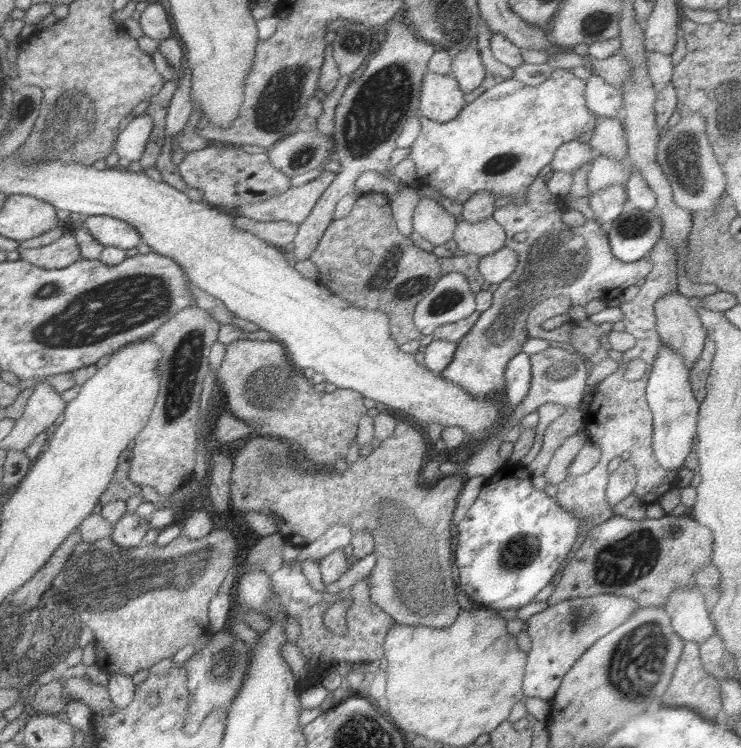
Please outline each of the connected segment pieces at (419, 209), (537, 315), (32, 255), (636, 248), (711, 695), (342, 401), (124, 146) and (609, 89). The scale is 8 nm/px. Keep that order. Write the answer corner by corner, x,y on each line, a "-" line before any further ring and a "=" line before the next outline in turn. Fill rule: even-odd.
425,196
417,202
413,210
413,232
417,232
423,240
431,242
433,248
445,244
447,240
453,240
455,228
455,218
447,214
437,200
=
551,296
543,302
539,302
535,308
531,308
531,312
527,314
525,320
525,330
529,338
541,338
541,340
555,340
555,342
571,342
569,338
569,322
555,328
555,330
543,330
543,324
559,314
567,314
567,310
571,308
571,302
567,300
567,296
=
63,232
59,240
53,244
47,244
43,248
17,248
21,262
27,262
35,268
43,270
59,270
75,264
81,258
79,244
71,232
=
627,206
625,212
607,226
607,232
613,258
623,264
631,264
645,258
661,240
663,224
659,216
=
685,642
681,658
679,658
679,662
675,666
671,682
669,682
667,690
665,690
665,694
661,696
661,700
663,700
665,706
691,708
693,712
697,712
699,716
709,718
709,720
713,720
715,714
719,710
723,710
723,698
721,698
721,690
719,690
719,682
717,682
717,678
713,678
711,674
707,674
703,670
701,660
699,660
699,644
697,642
=
243,336
225,344
225,354
215,370
217,386
227,400
233,416
247,422
261,422
257,436
285,438
301,452
303,460
313,466
331,466
335,456
347,454
347,446
355,440
357,422
367,412
357,392
337,388
331,394
317,394
311,382
291,364
285,348
273,340
245,340
=
147,114
137,116
133,122
127,124
127,128
123,128
119,132
119,136
113,144
115,146
113,152
119,158
125,158
129,162
137,162
145,152
145,146
149,142
151,132
153,132
153,118
=
593,74
585,84
585,106
597,118
621,116
621,92

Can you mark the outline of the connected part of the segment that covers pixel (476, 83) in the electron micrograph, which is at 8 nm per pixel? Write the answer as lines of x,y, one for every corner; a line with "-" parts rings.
475,46
459,50
451,64
451,76
459,82
459,88
467,94
479,88
487,76
487,70
481,60
481,52

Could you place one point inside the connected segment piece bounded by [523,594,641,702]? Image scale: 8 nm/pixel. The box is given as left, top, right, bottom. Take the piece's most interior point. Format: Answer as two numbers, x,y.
561,633

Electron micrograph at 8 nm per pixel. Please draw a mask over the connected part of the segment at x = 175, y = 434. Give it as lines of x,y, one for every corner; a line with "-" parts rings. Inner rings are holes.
193,306
179,310
173,320
167,320
151,336
151,342
161,348
161,360
157,364
159,392
149,422
135,436
131,448
133,458
129,480
139,488
147,484
159,496
163,496
181,490
193,478
193,464
197,456
195,414
201,398
201,380
209,370
209,354
211,346
217,342
219,328
221,324
217,322
217,316
203,312
199,306

